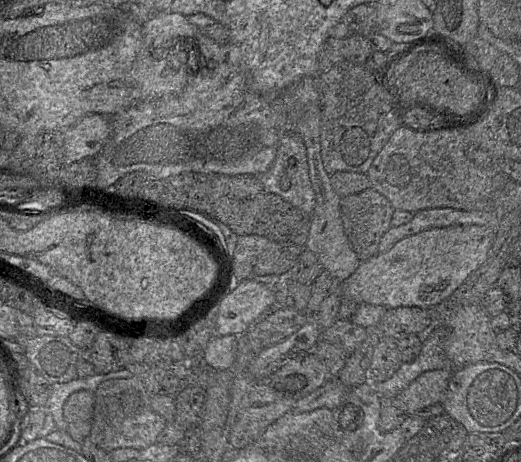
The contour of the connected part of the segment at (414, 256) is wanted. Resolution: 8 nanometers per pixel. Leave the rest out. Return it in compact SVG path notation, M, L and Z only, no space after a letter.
M453 225L432 228L403 238L390 250L361 261L356 271L340 282L342 298L357 303L428 309L447 299L487 259L495 228Z

